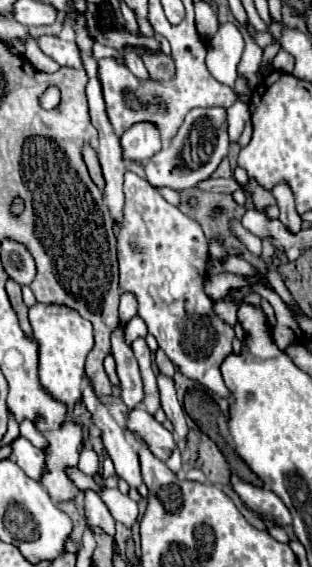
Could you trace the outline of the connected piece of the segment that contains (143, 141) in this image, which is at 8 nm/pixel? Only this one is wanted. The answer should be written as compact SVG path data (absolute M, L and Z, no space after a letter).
M132 125L120 137L122 159L128 163L144 163L152 153L160 151L160 133L154 125Z

